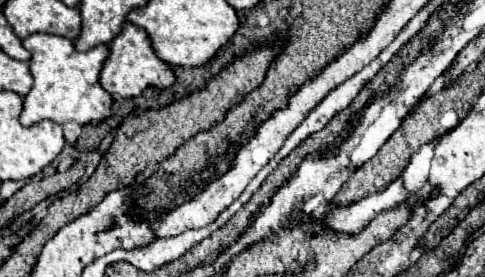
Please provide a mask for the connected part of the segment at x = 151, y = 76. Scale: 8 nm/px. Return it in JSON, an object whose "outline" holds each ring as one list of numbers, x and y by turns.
{"outline":[[125,23,121,33,109,43,109,57,105,59,99,75,101,87,111,95,137,97,147,85,159,85,161,89,165,89,167,85,171,85,171,81,175,81,175,77,171,77,171,67,155,57,147,33,133,23]]}

